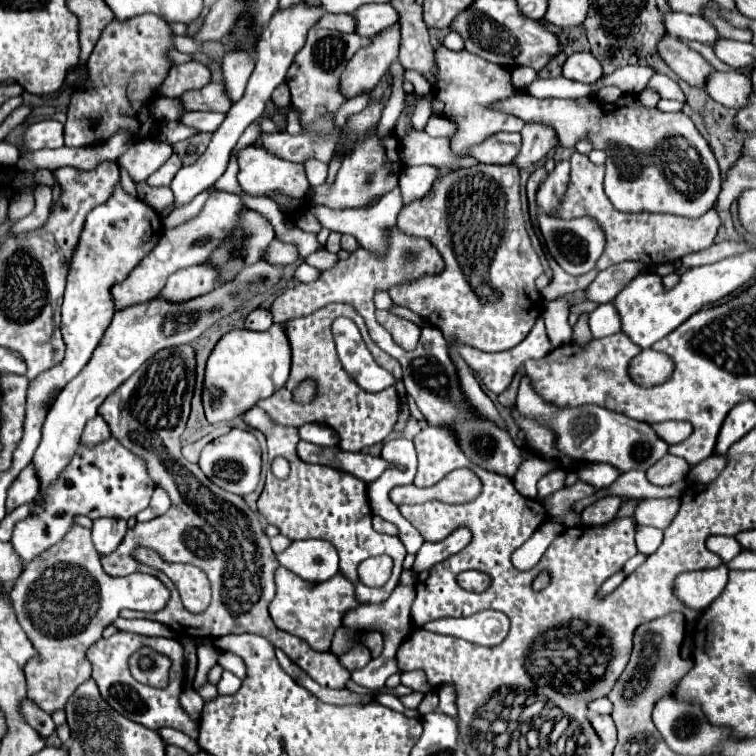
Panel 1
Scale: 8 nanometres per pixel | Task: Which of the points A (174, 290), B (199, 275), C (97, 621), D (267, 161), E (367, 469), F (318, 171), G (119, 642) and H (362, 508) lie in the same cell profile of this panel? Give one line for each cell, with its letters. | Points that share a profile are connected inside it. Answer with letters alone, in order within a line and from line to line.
A B
C
D
E
F
G
H

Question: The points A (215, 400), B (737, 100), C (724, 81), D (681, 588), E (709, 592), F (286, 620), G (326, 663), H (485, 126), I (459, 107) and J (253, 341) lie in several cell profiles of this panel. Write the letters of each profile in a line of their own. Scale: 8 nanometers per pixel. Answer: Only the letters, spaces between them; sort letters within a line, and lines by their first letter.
A J
B C
D E
F
G
H I

